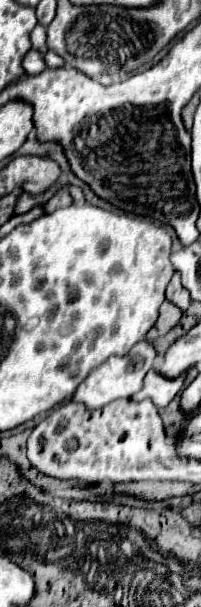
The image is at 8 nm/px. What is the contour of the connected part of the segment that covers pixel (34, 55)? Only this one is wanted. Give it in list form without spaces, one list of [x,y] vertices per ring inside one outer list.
[[[30,49],[30,51],[24,55],[24,59],[22,59],[22,67],[24,67],[28,73],[32,73],[32,75],[40,73],[40,71],[46,67],[46,63],[44,63],[44,59],[42,59],[42,53],[36,51],[36,49]]]

